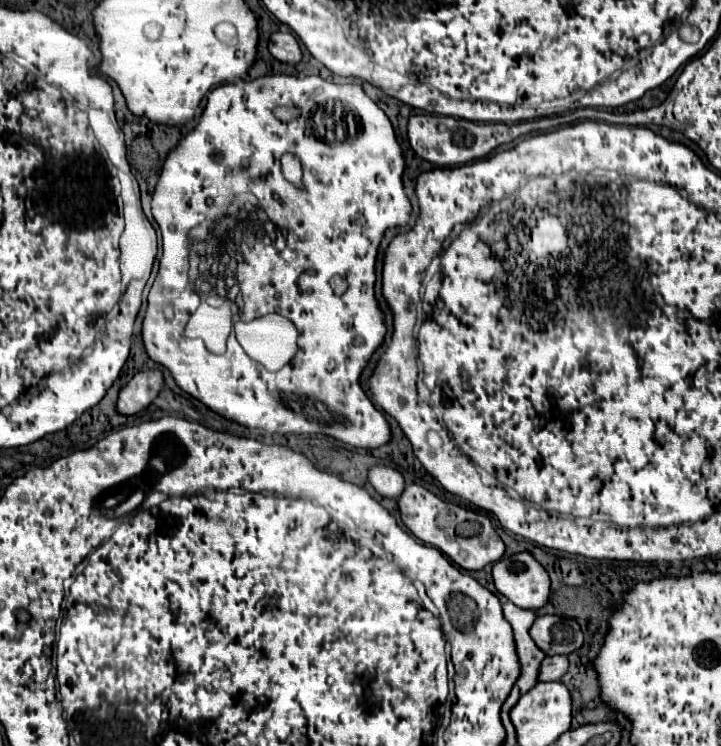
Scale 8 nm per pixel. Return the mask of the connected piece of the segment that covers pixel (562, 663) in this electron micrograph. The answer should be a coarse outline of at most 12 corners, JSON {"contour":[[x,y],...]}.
{"contour":[[546,656],[538,680],[560,680],[568,670],[566,656]]}

